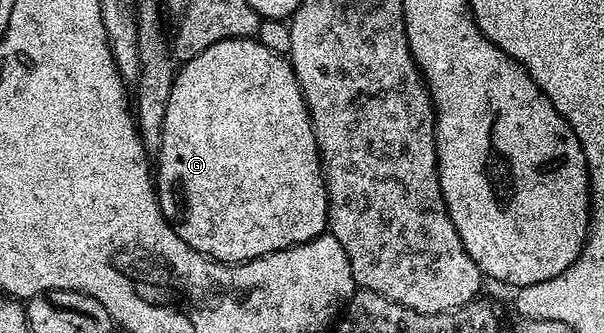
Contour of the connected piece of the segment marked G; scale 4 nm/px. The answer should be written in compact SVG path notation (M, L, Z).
M249 38L223 40L210 46L210 50L202 50L198 58L183 61L170 90L166 122L162 122L162 146L154 160L154 179L162 214L167 218L168 225L178 234L178 238L182 238L186 246L198 250L203 256L208 256L211 260L221 260L223 264L243 264L246 260L257 260L271 252L286 250L290 246L305 244L325 235L328 228L328 191L324 185L324 170L320 163L320 152L316 149L312 119L304 101L304 92L287 55L266 50L266 46L262 46L254 38Z

